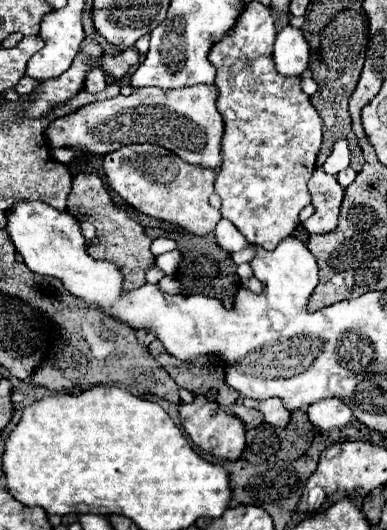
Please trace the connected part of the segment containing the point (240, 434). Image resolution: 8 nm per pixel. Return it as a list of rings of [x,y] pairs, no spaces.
[[[200,394],[194,396],[194,402],[186,404],[180,402],[180,422],[186,430],[186,434],[206,452],[206,454],[214,454],[214,456],[222,456],[228,460],[236,460],[240,458],[242,450],[244,450],[244,424],[242,420],[238,420],[232,414],[226,414],[218,402],[210,400],[208,396]]]

